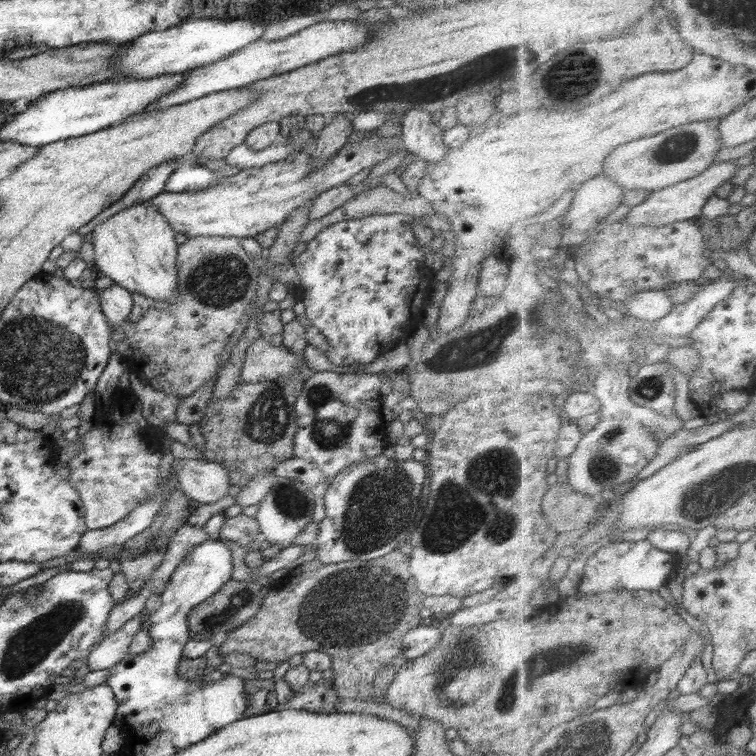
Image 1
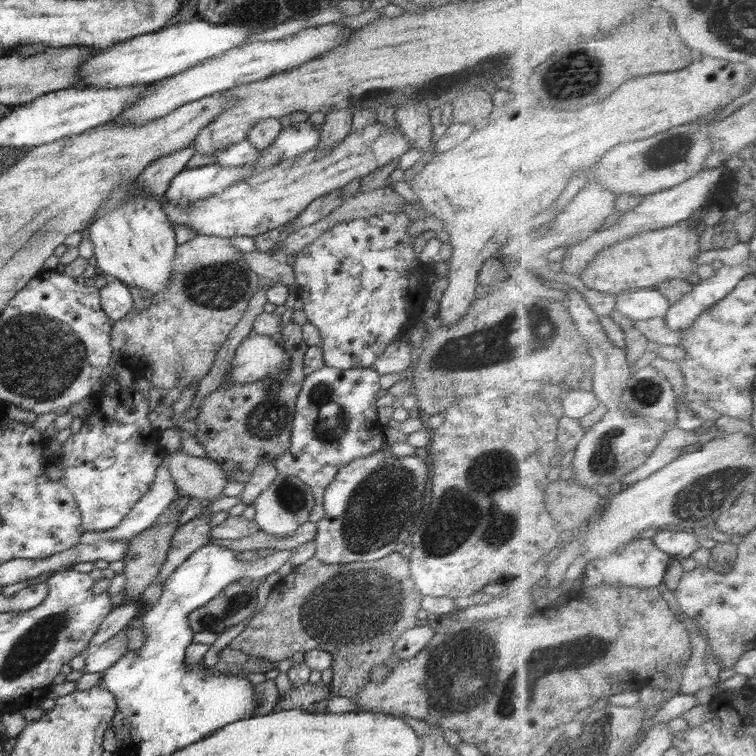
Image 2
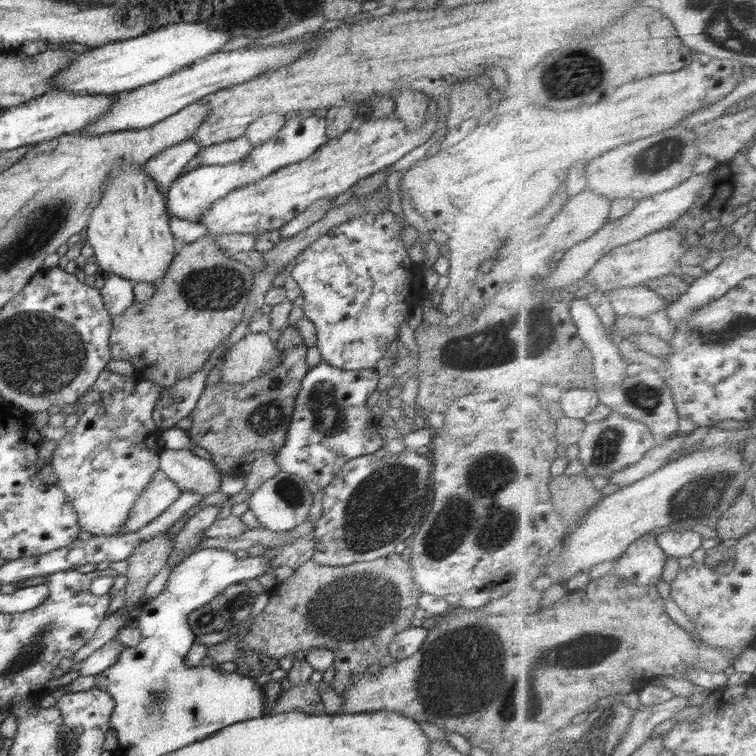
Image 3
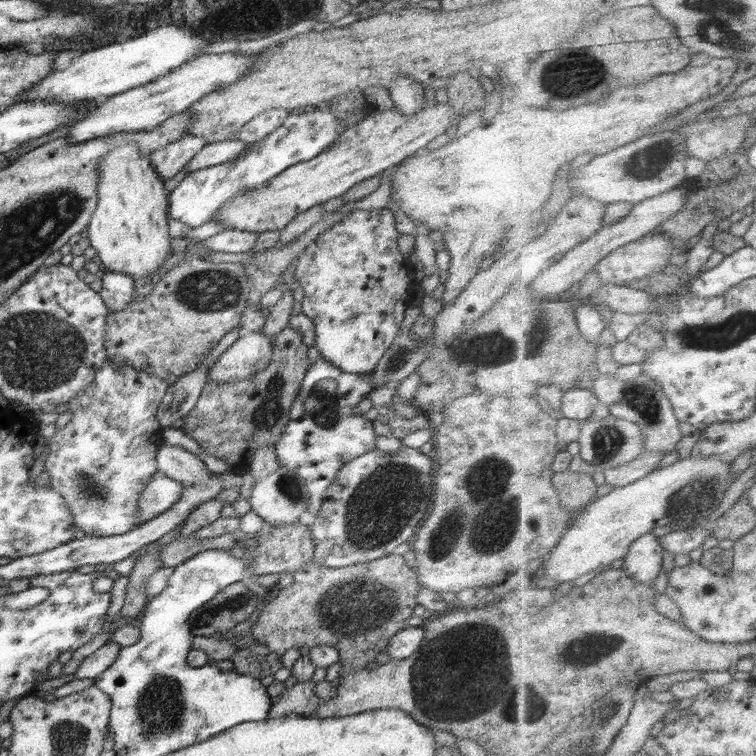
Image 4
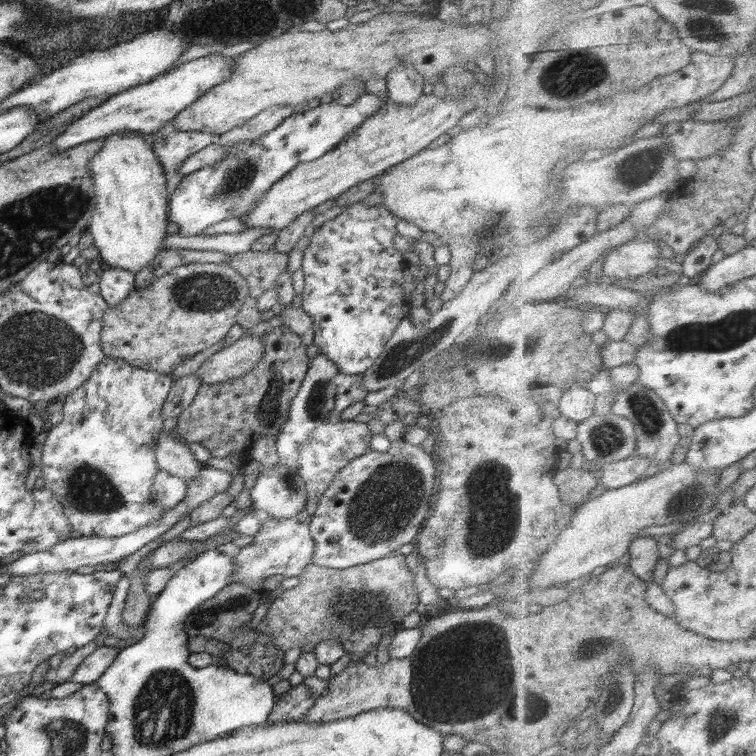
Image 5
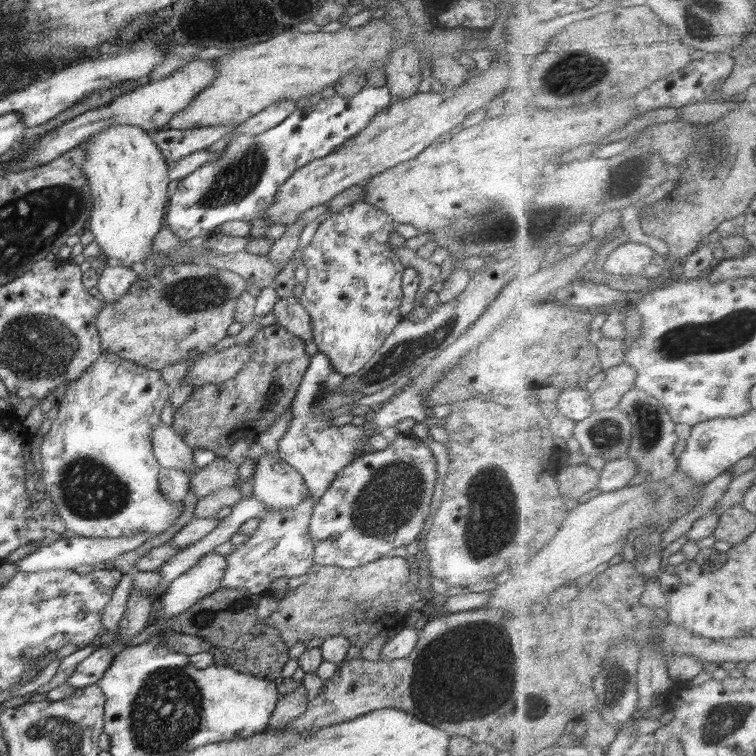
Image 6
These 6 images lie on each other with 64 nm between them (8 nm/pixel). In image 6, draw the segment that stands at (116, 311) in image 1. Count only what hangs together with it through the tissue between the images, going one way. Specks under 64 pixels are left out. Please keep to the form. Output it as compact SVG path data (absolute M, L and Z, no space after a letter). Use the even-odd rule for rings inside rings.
M120 264L105 265L99 269L98 292L105 302L117 302L137 279L138 268L124 267Z

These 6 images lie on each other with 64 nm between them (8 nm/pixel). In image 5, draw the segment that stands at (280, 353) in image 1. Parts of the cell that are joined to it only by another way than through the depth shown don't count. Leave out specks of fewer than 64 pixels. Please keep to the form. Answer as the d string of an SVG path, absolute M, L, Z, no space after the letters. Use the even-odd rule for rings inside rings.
M243 334L236 342L226 345L206 361L195 372L200 382L223 383L238 378L264 357L264 342L254 334Z

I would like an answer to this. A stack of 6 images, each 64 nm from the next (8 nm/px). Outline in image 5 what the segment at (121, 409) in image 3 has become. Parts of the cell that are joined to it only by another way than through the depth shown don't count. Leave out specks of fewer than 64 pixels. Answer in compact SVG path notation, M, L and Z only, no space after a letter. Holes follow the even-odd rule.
M104 357L90 377L63 399L64 417L52 425L42 446L44 488L58 497L75 535L120 537L144 526L160 523L167 509L151 500L153 478L159 468L155 459L158 435L162 432L162 408L172 388L172 379L158 371L132 366L120 358Z

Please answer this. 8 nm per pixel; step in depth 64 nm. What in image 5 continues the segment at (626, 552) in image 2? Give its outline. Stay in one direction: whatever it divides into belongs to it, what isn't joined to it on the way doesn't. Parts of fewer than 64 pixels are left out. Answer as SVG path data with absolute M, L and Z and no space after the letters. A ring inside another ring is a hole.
M658 537L638 538L633 542L632 561L629 562L633 566L633 572L637 577L644 579L646 582L654 580L656 576L656 564L660 560L660 546L658 546Z

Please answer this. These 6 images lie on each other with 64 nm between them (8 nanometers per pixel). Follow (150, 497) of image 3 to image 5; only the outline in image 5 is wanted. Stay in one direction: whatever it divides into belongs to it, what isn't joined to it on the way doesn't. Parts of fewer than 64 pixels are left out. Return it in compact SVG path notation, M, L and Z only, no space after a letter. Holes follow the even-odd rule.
M159 470L153 478L151 500L159 504L161 508L175 508L187 494L187 481L180 477Z

